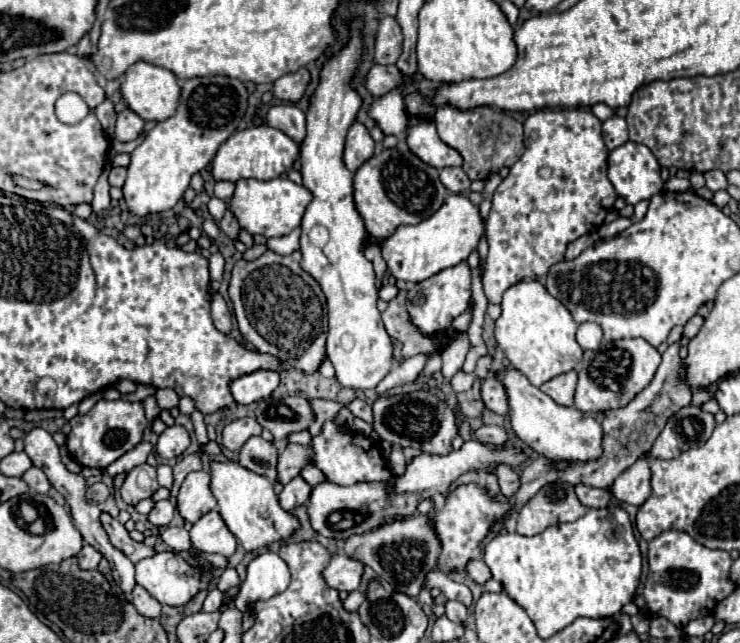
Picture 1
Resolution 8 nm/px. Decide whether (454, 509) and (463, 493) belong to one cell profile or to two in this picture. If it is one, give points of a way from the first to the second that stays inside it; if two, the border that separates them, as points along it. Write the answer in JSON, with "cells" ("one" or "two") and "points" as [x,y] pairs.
{"cells":"one","points":[[459,505]]}

